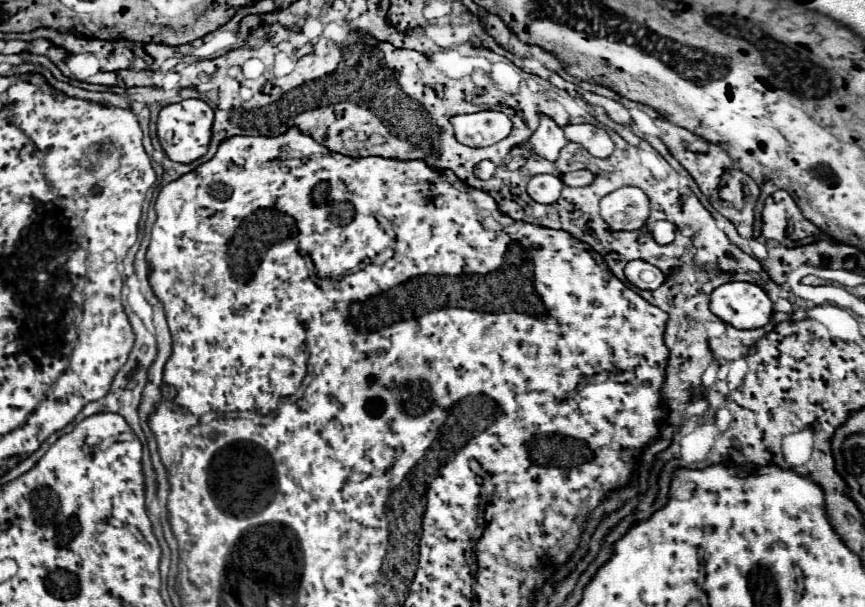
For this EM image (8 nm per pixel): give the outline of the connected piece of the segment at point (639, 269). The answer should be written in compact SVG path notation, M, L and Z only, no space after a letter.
M631 261L625 267L625 277L631 285L635 285L639 289L657 289L659 285L663 285L667 281L669 275L645 261Z

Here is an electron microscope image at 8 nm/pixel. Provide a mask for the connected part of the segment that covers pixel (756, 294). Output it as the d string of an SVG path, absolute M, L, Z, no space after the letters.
M725 283L711 293L709 309L735 329L757 329L769 321L773 303L767 293L753 283Z

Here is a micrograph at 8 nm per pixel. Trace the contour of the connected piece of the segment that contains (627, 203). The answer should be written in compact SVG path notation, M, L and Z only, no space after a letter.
M619 187L601 199L601 217L611 231L637 231L649 217L649 199L637 187Z

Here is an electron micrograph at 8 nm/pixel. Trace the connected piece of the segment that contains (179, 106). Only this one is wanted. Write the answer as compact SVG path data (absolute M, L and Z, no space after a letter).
M185 99L181 103L173 103L161 109L157 119L157 137L171 161L189 165L207 153L211 143L211 127L213 127L213 109L205 101Z

